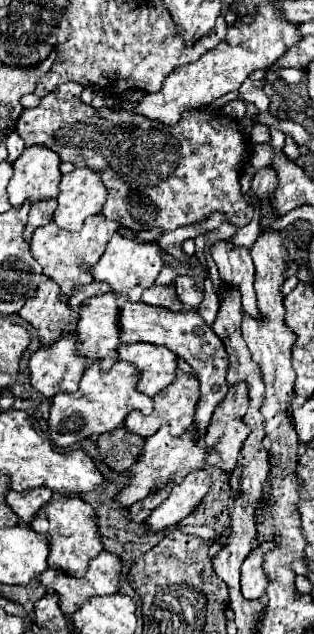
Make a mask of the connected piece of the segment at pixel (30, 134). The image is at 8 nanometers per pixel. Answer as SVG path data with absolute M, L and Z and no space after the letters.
M78 82L60 84L56 90L46 94L36 108L22 112L18 120L18 134L24 138L26 146L42 144L52 148L62 162L72 162L76 168L90 166L100 170L104 176L104 186L108 188L108 200L102 208L102 214L108 220L114 220L132 230L176 230L186 224L204 222L212 212L218 210L226 212L228 222L236 224L238 228L252 220L254 212L244 202L240 192L242 162L248 156L248 146L244 136L240 136L236 120L228 116L202 114L196 110L186 112L178 124L168 126L128 110L98 110L92 104L84 104L80 100L82 91L83 86Z

